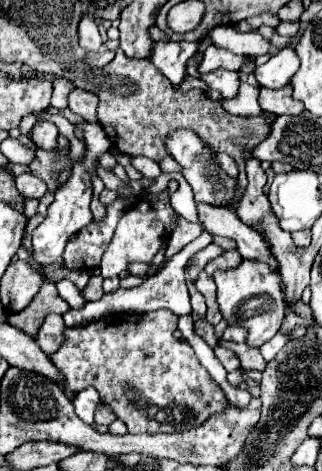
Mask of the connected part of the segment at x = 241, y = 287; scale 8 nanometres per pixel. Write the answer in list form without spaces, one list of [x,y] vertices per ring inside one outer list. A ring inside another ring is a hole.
[[[242,260],[236,268],[216,270],[212,278],[218,286],[218,304],[222,316],[228,320],[228,324],[240,324],[242,328],[248,328],[250,346],[260,346],[280,330],[286,310],[280,268],[272,268],[260,260]]]

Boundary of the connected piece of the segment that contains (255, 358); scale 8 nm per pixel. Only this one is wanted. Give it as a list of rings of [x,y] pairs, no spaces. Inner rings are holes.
[[[222,340],[220,344],[222,344],[222,346],[226,346],[228,350],[236,352],[236,356],[240,358],[240,364],[242,364],[242,368],[244,368],[244,370],[248,370],[248,368],[264,370],[266,360],[262,358],[262,354],[260,354],[260,350],[258,350],[258,348],[250,348],[246,342],[244,342],[244,344],[238,344],[238,342],[228,342],[228,344],[226,344],[226,340]]]

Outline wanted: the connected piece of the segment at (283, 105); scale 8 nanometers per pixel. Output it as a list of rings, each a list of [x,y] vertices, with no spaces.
[[[284,86],[280,90],[268,90],[260,88],[260,108],[274,114],[300,114],[304,112],[304,104],[300,100],[292,98],[292,86]]]

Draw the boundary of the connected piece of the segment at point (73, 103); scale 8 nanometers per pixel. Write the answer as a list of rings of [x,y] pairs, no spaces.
[[[74,88],[68,96],[68,108],[74,114],[80,114],[88,122],[96,120],[96,104],[98,104],[98,96],[82,88]]]

